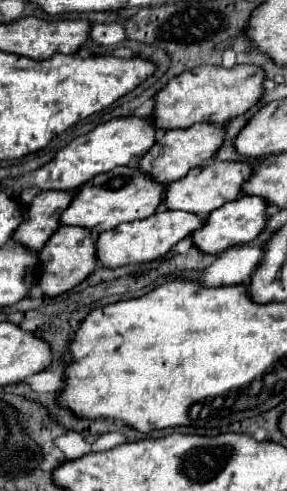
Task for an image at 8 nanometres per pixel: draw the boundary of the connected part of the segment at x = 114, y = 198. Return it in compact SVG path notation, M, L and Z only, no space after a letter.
M132 161L126 167L116 167L114 171L96 175L94 179L86 181L76 195L72 197L66 211L60 215L60 225L78 225L88 229L92 235L98 235L102 231L114 229L120 223L146 219L156 211L158 205L162 205L162 183L150 183L146 175L136 171L136 161Z

